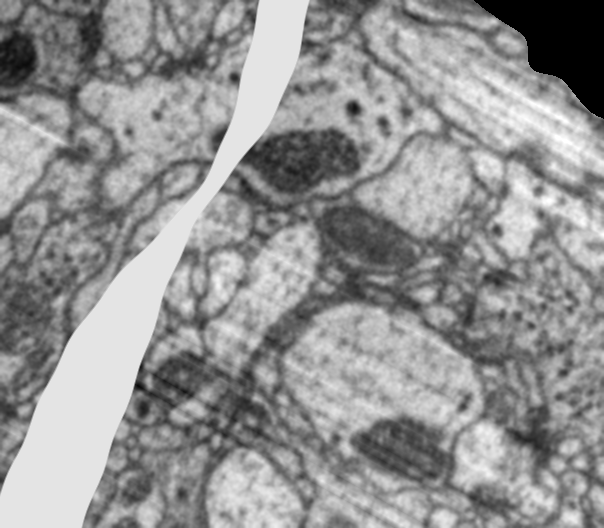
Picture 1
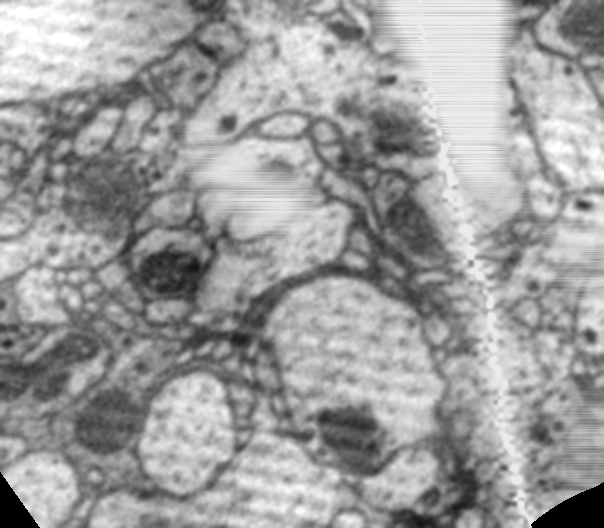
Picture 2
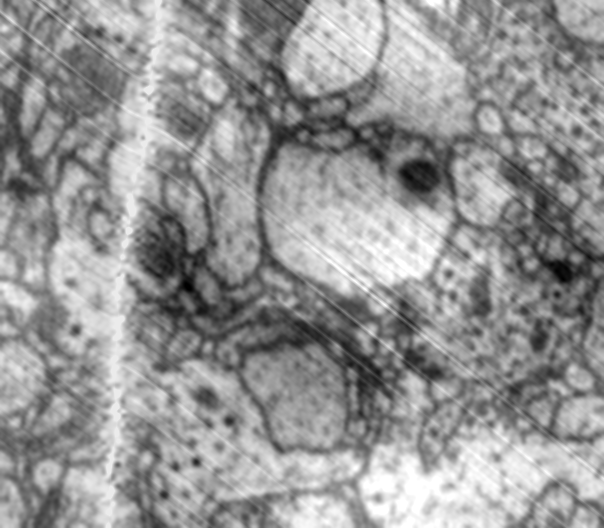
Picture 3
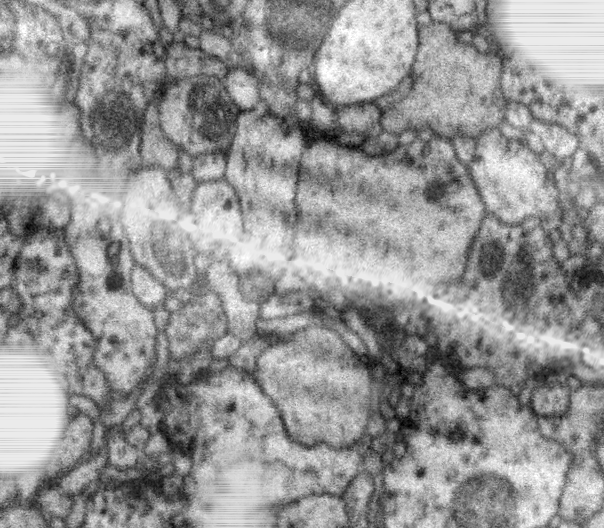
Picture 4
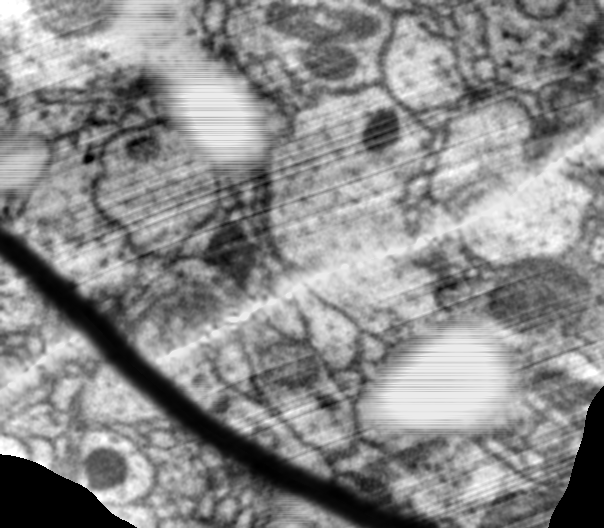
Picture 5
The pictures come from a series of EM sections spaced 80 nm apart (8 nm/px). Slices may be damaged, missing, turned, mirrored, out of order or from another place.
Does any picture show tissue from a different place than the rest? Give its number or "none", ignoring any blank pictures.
none

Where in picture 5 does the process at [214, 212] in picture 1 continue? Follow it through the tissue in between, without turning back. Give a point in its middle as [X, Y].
[289, 374]

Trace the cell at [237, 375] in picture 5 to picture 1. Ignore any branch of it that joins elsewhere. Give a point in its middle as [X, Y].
[178, 179]

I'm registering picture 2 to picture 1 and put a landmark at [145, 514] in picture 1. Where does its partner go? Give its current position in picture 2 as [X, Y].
[85, 374]

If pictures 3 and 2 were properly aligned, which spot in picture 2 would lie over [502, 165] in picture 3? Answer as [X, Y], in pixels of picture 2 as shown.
[384, 512]

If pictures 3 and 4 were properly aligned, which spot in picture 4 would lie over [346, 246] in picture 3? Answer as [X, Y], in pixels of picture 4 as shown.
[380, 258]

